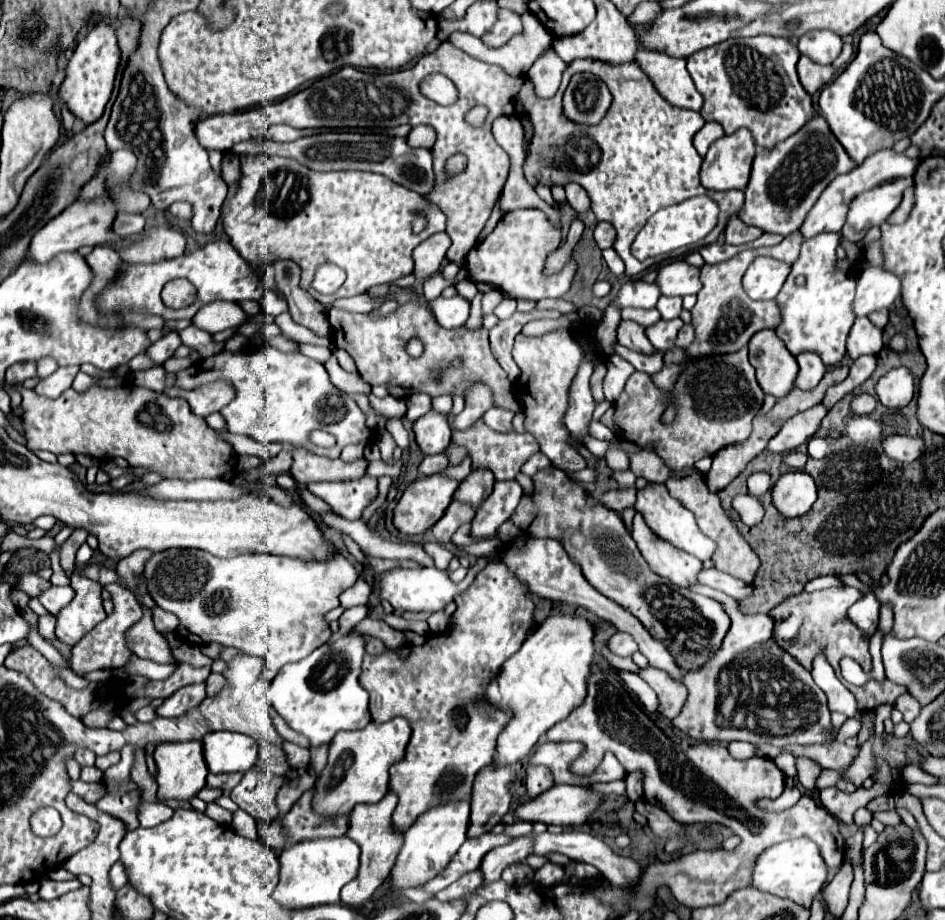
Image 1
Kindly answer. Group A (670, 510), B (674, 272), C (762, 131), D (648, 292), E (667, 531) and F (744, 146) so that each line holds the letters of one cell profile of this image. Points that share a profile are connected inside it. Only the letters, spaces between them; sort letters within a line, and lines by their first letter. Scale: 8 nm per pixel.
A E
B
C
D
F

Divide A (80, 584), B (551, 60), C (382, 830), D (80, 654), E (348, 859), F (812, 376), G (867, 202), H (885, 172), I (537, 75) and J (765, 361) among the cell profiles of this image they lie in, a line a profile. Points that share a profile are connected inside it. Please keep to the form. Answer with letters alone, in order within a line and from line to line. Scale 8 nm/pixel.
A
B I
C
D
E
F
G
H
J

